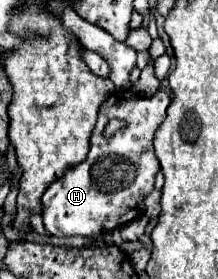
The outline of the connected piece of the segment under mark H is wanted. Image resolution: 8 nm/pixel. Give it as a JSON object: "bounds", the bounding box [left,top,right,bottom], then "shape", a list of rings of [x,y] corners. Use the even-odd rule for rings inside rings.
{"bounds":[42,90,170,236],"shape":[[[116,90],[106,102],[102,102],[98,110],[98,122],[90,136],[90,152],[84,158],[84,162],[68,168],[56,182],[52,182],[46,192],[42,194],[42,220],[44,228],[52,236],[92,236],[92,234],[104,234],[114,228],[120,228],[134,218],[144,214],[144,196],[152,192],[154,188],[154,176],[160,170],[158,158],[154,156],[154,134],[158,126],[164,122],[166,108],[170,104],[170,94],[158,90],[152,96],[138,96],[132,90]],[[112,118],[126,120],[130,126],[124,130],[116,130],[110,138],[104,136],[106,124]]]}

